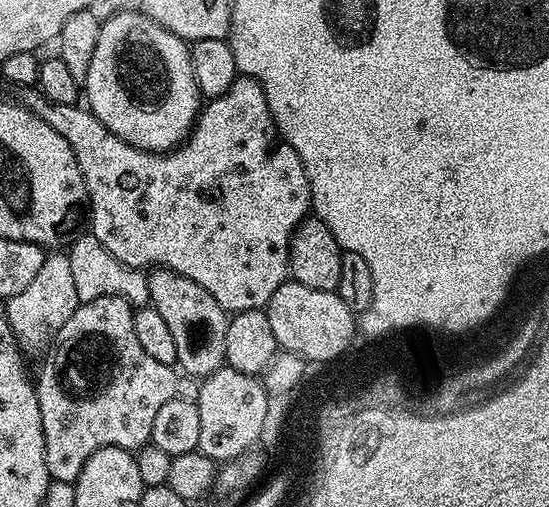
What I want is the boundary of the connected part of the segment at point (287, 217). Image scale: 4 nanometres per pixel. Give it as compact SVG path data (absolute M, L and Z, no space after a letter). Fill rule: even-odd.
M236 76L233 87L229 87L229 91L225 91L225 95L210 98L206 102L190 137L174 151L165 153L147 153L144 149L138 149L117 139L117 135L113 135L113 131L109 131L102 125L91 114L90 109L82 104L53 103L35 87L20 88L18 93L18 104L24 105L26 109L33 111L41 119L45 119L45 123L49 123L49 127L53 127L53 131L57 131L57 135L61 135L61 139L65 139L65 143L69 143L87 188L89 221L91 217L89 231L97 237L101 247L105 251L109 251L113 259L137 270L147 271L152 267L158 267L173 271L177 275L185 275L185 279L193 279L193 283L201 283L201 287L205 287L205 291L209 291L209 295L213 295L213 299L217 299L217 303L221 303L221 307L231 315L244 313L250 309L263 309L269 303L269 299L273 299L273 291L277 291L277 287L281 287L283 282L288 280L287 264L291 250L291 236L295 234L295 228L302 223L304 217L308 216L311 209L311 188L309 178L305 175L304 166L297 153L293 151L291 142L283 140L279 128L275 126L275 114L269 111L265 91L260 87L258 81L251 77Z

